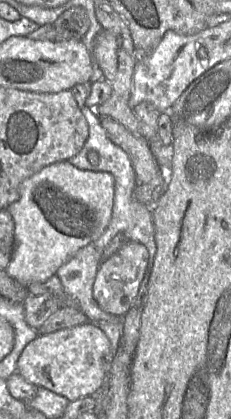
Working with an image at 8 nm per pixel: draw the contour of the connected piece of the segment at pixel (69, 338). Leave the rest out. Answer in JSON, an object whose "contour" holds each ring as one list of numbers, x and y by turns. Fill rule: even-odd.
{"contour":[[88,321,53,333,39,334,21,353,17,372,35,386,49,389,71,402,95,396,101,391,113,357,108,337,94,322]]}

